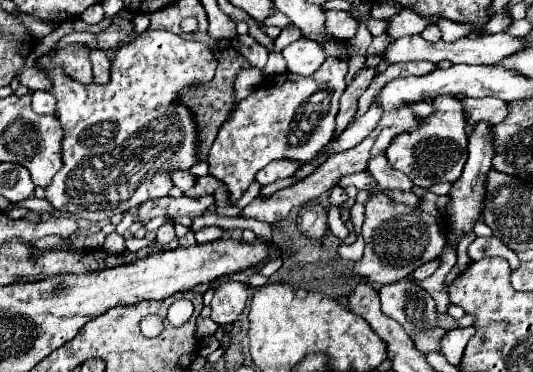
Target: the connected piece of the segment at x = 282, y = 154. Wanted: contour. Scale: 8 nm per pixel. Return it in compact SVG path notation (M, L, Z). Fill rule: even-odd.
M327 58L323 66L307 78L291 72L269 76L265 80L273 82L261 84L253 94L249 94L245 100L239 102L235 114L221 124L208 156L209 174L227 184L231 202L235 202L249 188L249 184L255 180L257 170L267 166L271 160L291 158L305 162L311 160L331 140L335 130L335 114L339 110L339 98L347 88L345 76L347 66L343 66L343 62L339 62L337 58ZM317 92L327 94L325 100L329 102L329 108L325 114L319 114L319 124L315 124L313 130L307 132L297 146L291 146L289 136L293 132L297 110L305 102L309 102L309 98Z

